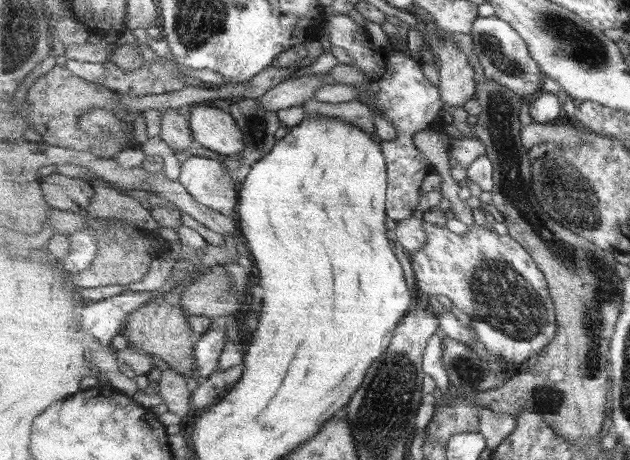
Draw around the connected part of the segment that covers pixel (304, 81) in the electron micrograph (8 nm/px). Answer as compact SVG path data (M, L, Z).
M318 74L296 76L294 79L288 78L277 84L257 100L260 100L260 108L268 112L288 110L288 108L304 104L306 100L312 100L316 91L322 86L324 84L320 82Z

